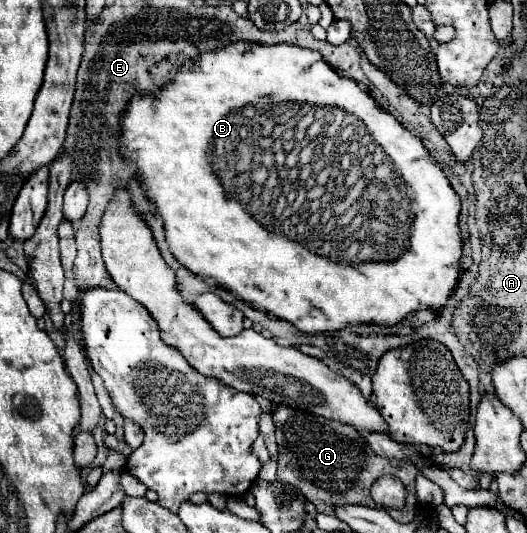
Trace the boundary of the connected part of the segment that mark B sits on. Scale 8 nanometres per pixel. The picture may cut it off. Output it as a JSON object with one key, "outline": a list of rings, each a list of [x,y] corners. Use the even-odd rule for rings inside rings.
{"outline":[[[234,42],[218,50],[208,50],[200,58],[186,60],[174,74],[174,80],[164,84],[160,92],[136,92],[130,98],[126,112],[122,112],[120,152],[122,158],[136,162],[142,190],[156,210],[160,210],[158,214],[164,222],[170,252],[184,268],[204,280],[214,280],[232,290],[254,308],[266,310],[276,318],[294,324],[304,334],[340,330],[350,324],[366,322],[392,326],[414,310],[444,306],[450,292],[456,288],[462,270],[462,240],[458,228],[460,200],[440,164],[428,154],[422,142],[410,130],[402,128],[392,114],[382,110],[366,90],[362,90],[352,78],[340,76],[330,68],[320,52],[288,44],[266,46]]]}

